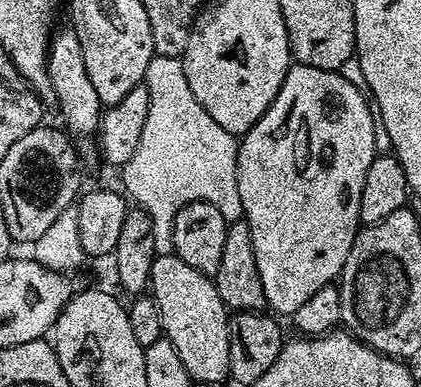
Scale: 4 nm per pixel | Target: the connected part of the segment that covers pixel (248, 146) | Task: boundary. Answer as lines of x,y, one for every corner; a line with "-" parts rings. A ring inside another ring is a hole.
294,63
283,78
283,86
279,86
279,94
275,94
275,102
271,102
263,118
259,118
259,122
255,122
255,126
251,126
251,130
247,130
244,136
240,137
237,146
239,202
243,202
243,219
247,221
251,230
251,246
255,246
255,266
259,266
259,282
263,282
265,302
270,309
274,308
274,313
282,312
285,318
292,317
293,312
299,310
303,302
307,302
307,298
313,297
318,290
323,290
323,286
334,283
340,277
347,262
347,254
351,254
351,246
359,231
363,178
367,178
367,166
371,166
373,157
378,155
375,148
374,119
375,112
366,93
347,82
340,71
328,72
315,66

